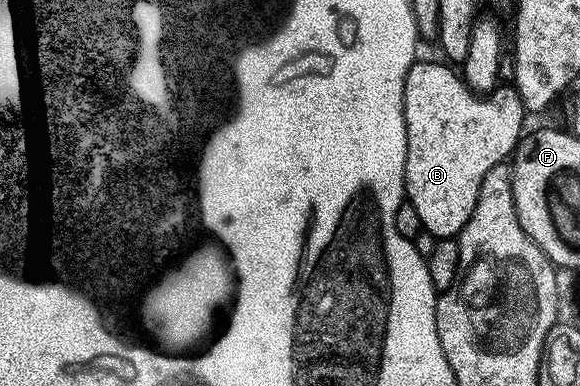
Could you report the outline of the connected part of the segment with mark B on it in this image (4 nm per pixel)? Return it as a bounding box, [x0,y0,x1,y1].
[404,61,528,238]

